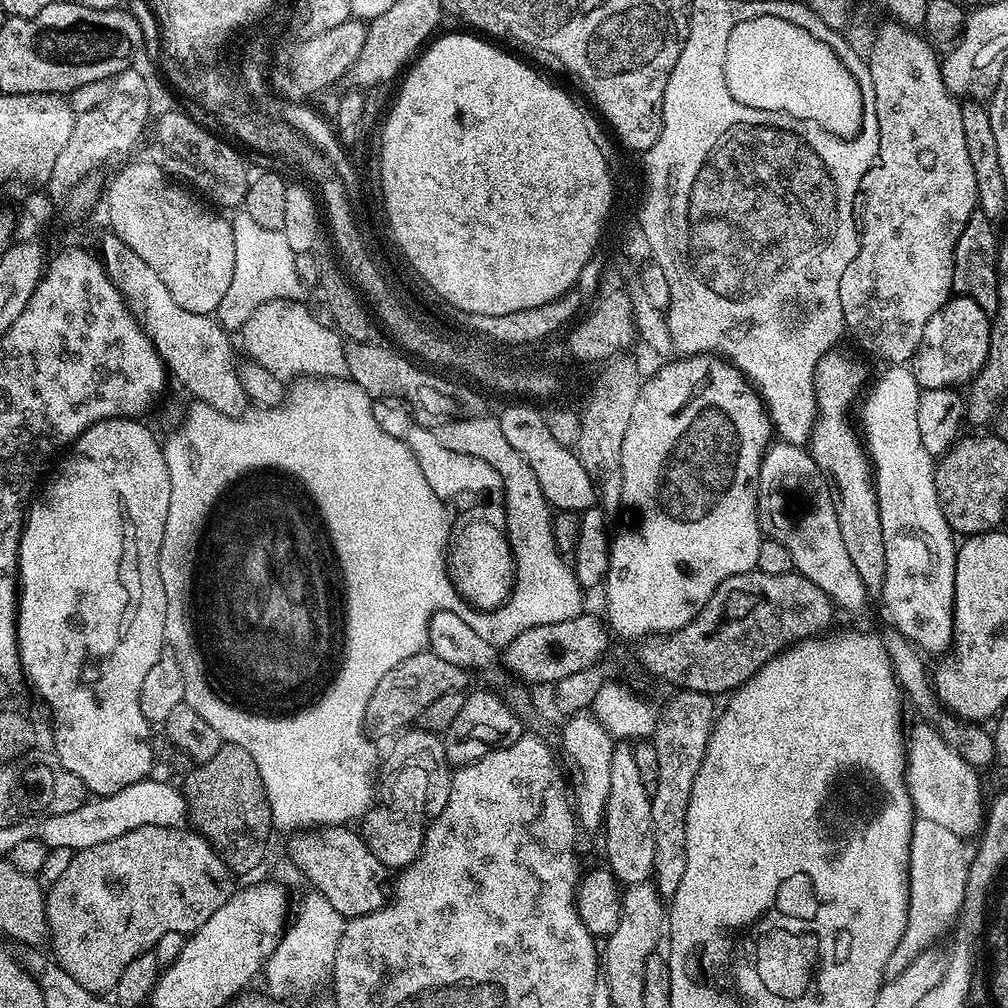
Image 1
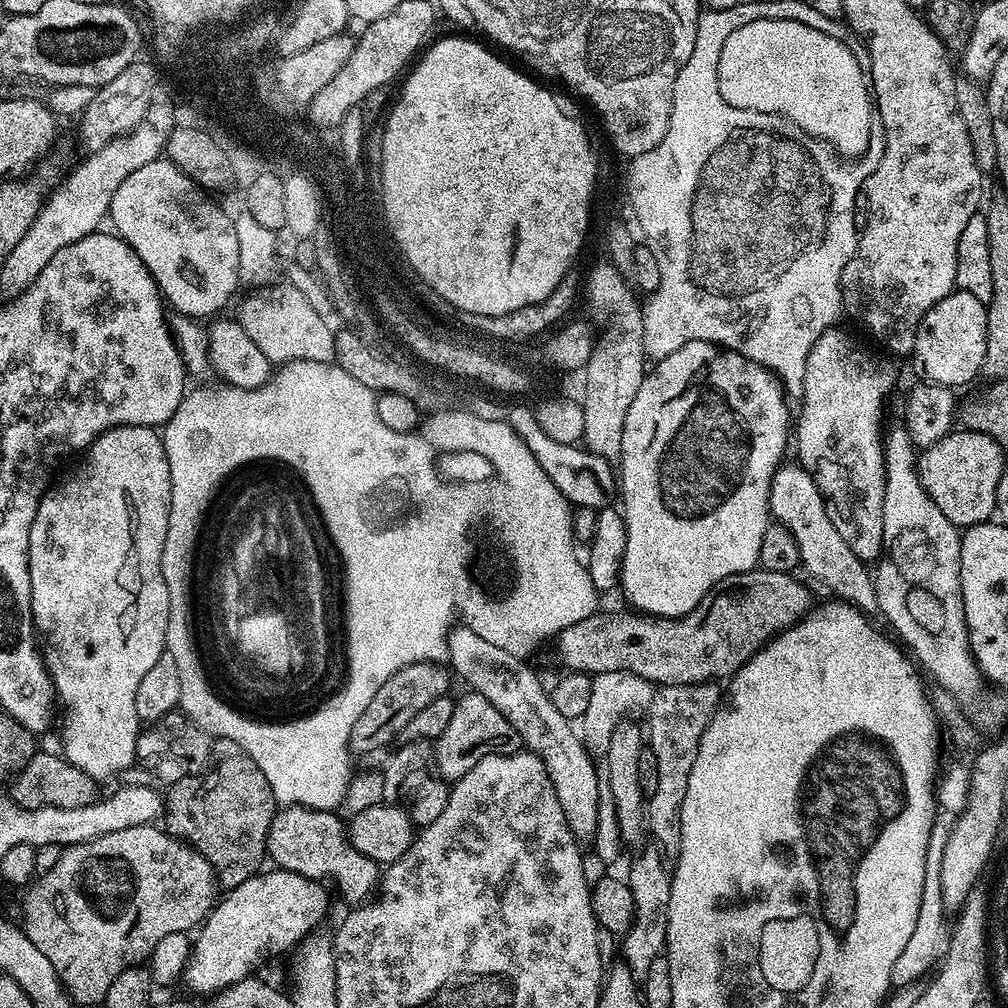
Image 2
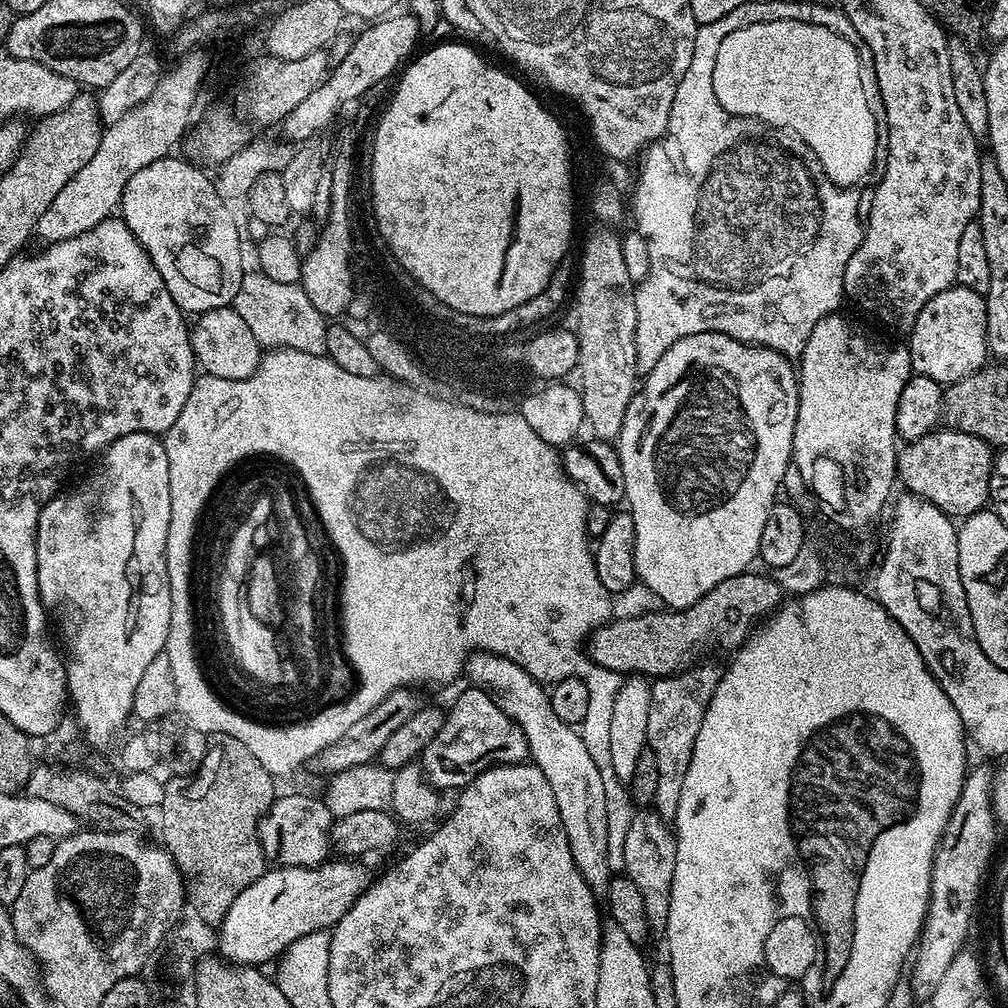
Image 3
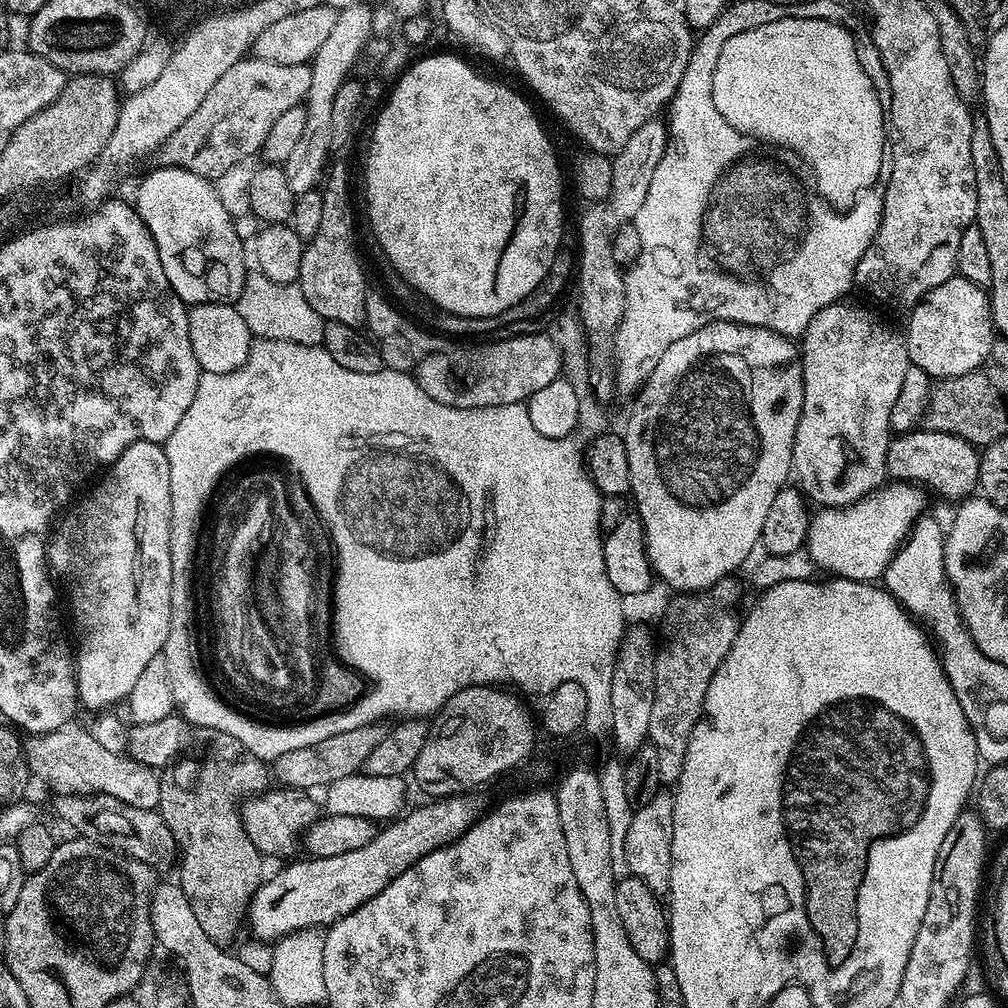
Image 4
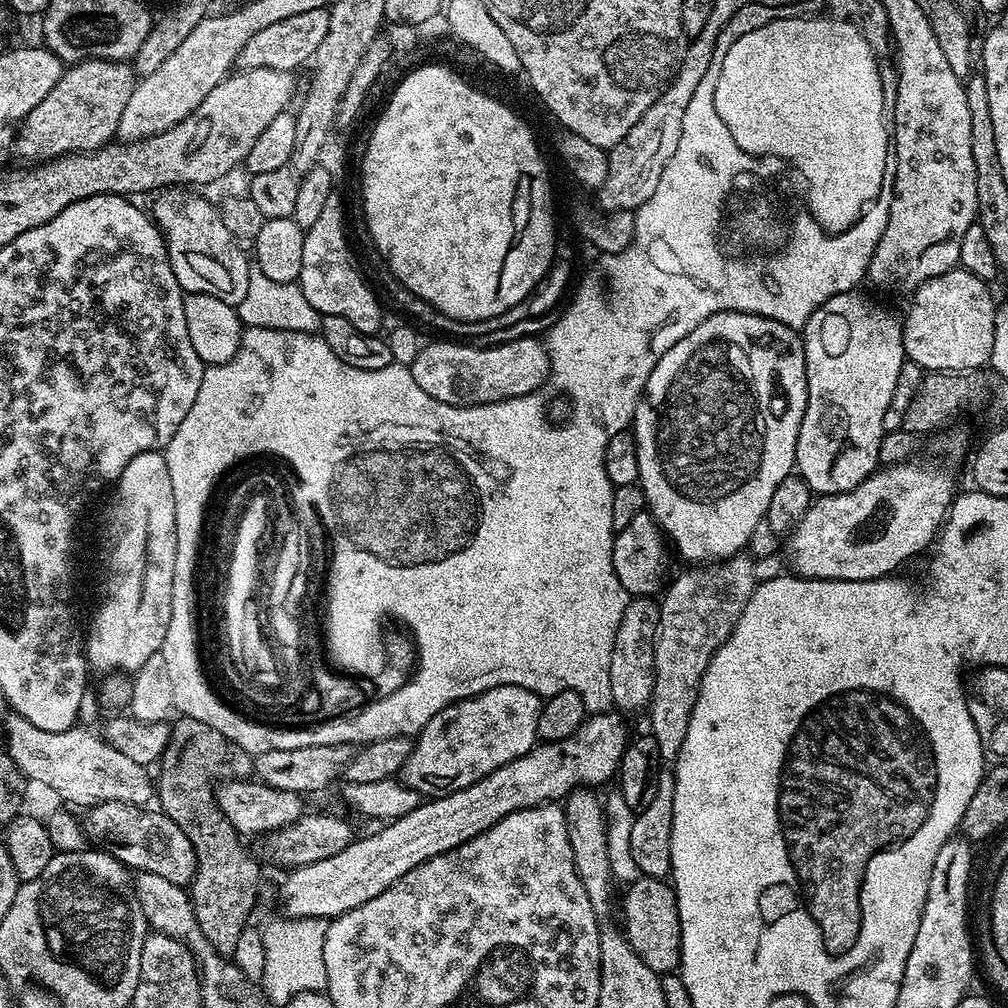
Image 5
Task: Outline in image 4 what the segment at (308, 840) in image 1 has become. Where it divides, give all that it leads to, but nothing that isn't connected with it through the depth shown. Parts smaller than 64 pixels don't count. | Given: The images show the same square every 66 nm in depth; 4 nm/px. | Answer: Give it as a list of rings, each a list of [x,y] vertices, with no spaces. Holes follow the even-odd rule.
[[[272,786],[259,796],[249,796],[241,803],[242,826],[246,834],[250,834],[250,842],[254,842],[254,846],[261,854],[268,858],[271,856],[292,858],[297,855],[296,851],[301,851],[304,833],[318,819],[316,800],[312,796],[315,795],[302,788]]]

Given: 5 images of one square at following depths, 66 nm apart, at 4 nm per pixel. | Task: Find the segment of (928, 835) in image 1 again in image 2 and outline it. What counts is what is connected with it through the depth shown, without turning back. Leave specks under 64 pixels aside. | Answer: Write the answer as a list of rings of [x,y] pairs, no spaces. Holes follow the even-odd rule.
[[[933,827],[928,836],[927,854],[924,859],[924,882],[919,904],[918,919],[914,924],[914,931],[910,934],[910,939],[906,942],[906,947],[902,950],[900,957],[894,962],[891,971],[891,982],[895,989],[902,990],[912,982],[922,977],[928,970],[943,960],[949,950],[949,938],[951,936],[948,921],[946,922],[946,909],[942,902],[941,894],[941,862],[942,853],[948,841],[948,831],[945,827]]]

